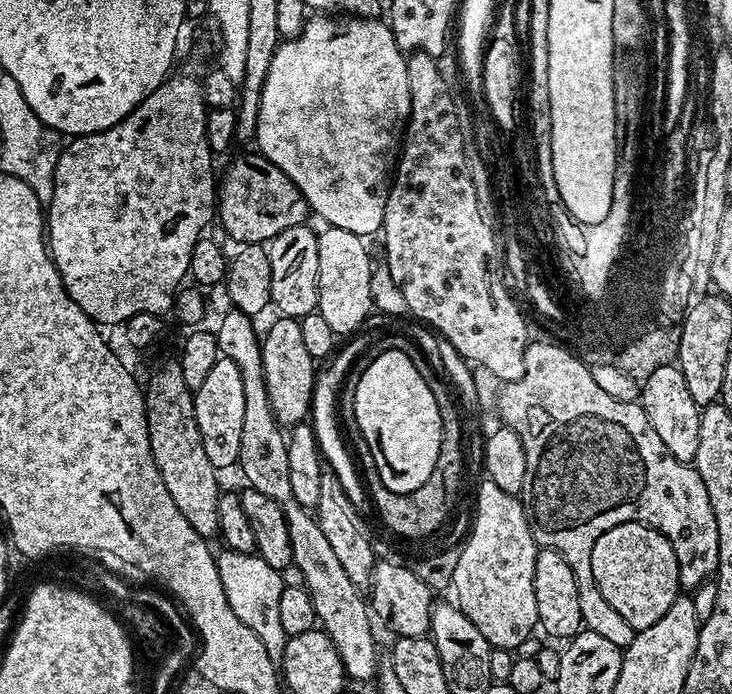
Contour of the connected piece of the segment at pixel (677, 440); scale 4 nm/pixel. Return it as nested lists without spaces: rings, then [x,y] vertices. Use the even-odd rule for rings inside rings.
[[[672,362],[658,365],[649,377],[642,381],[639,403],[646,410],[646,418],[650,418],[650,426],[662,438],[666,450],[674,454],[683,464],[692,464],[698,454],[698,438],[700,437],[701,405],[690,398],[690,390],[686,386],[686,378],[682,378],[682,370]]]

